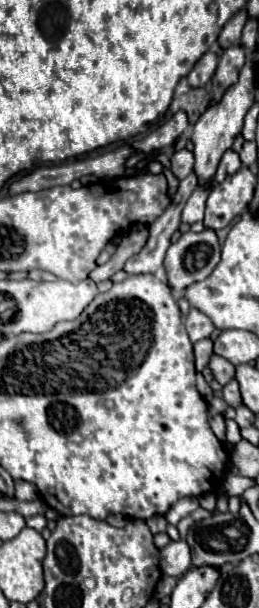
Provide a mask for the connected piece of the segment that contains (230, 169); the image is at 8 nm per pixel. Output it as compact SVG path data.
M228 149L228 151L224 153L220 165L218 165L218 171L216 171L216 175L214 175L214 181L216 181L216 183L222 183L222 179L226 179L228 175L234 175L240 167L242 167L242 163L240 163L240 159L238 159L238 153L234 153L232 149Z

